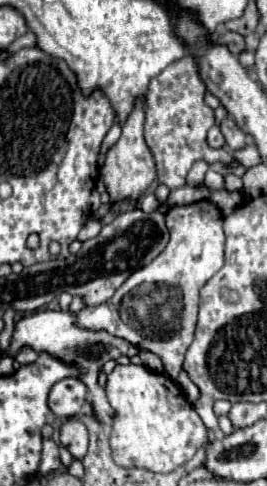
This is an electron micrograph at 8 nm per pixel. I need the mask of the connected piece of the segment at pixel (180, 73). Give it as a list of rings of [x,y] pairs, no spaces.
[[[191,55],[181,57],[179,61],[165,67],[159,75],[155,75],[145,93],[145,141],[153,151],[157,177],[169,189],[177,189],[185,185],[185,175],[191,165],[199,159],[205,159],[209,165],[215,161],[231,163],[231,151],[211,149],[207,145],[207,131],[213,127],[215,117],[213,109],[203,103],[203,95],[207,93],[205,85],[197,75],[197,67]]]

